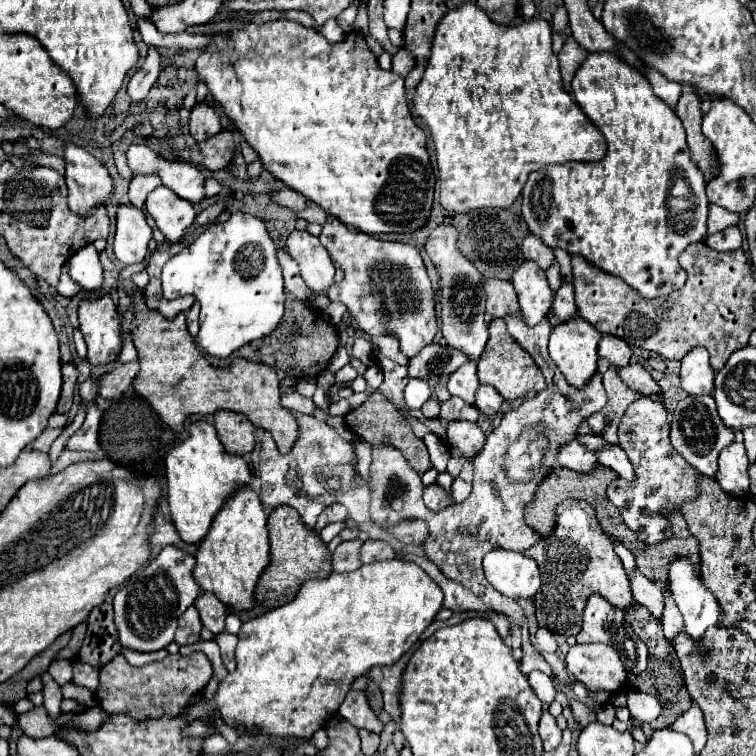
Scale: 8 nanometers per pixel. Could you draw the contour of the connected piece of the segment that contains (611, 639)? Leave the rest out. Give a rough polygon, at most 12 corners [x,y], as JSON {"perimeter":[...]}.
{"perimeter":[[588,598],[578,642],[610,644],[630,674],[648,664],[624,612]]}

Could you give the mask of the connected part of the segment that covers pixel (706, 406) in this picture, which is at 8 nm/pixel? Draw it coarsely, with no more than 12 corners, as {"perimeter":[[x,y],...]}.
{"perimeter":[[686,396],[672,414],[670,442],[714,478],[734,442],[712,396]]}

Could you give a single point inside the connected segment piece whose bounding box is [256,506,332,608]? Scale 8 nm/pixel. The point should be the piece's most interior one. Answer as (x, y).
(298, 554)

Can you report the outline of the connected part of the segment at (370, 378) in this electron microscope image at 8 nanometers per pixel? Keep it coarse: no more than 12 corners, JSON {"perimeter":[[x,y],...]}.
{"perimeter":[[368,366],[364,380],[370,390],[378,390],[382,384],[380,366]]}

